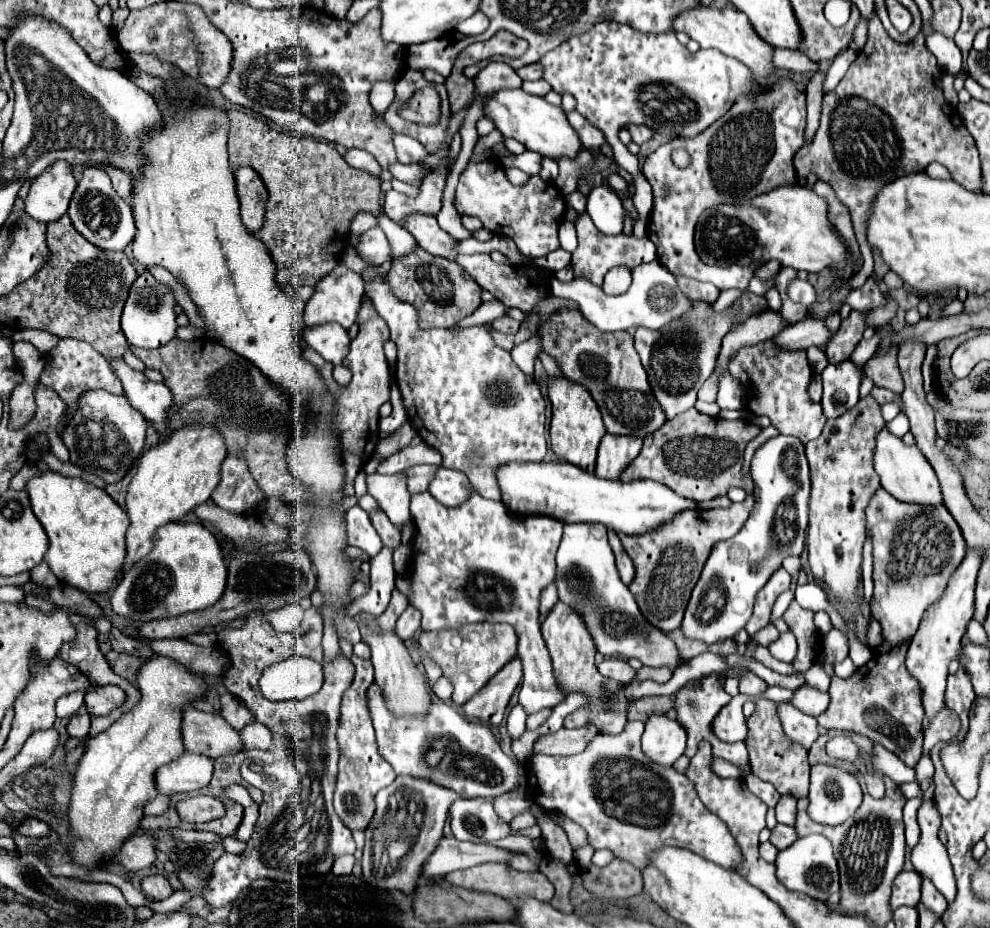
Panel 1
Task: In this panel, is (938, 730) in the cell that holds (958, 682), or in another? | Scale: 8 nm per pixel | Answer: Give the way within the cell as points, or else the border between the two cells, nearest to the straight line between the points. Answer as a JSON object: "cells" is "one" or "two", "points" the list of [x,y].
{"cells":"two","points":[[946,706],[947,709],[950,709],[960,719],[961,728],[959,734],[957,735],[958,740]]}

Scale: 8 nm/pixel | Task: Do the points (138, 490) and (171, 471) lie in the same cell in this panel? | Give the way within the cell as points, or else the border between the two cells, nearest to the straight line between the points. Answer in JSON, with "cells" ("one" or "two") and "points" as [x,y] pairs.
{"cells":"one","points":[[144,490]]}

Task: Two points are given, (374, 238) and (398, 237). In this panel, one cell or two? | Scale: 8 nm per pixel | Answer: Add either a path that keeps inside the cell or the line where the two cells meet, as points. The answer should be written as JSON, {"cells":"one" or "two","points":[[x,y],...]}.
{"cells":"two","points":[[378,226],[381,227],[381,229],[383,229],[392,247],[390,261],[383,263],[378,268]]}

